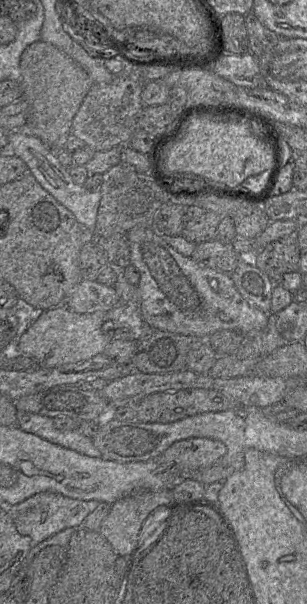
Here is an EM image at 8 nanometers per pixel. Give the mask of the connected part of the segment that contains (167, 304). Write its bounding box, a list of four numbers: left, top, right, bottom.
[127,227,269,340]

